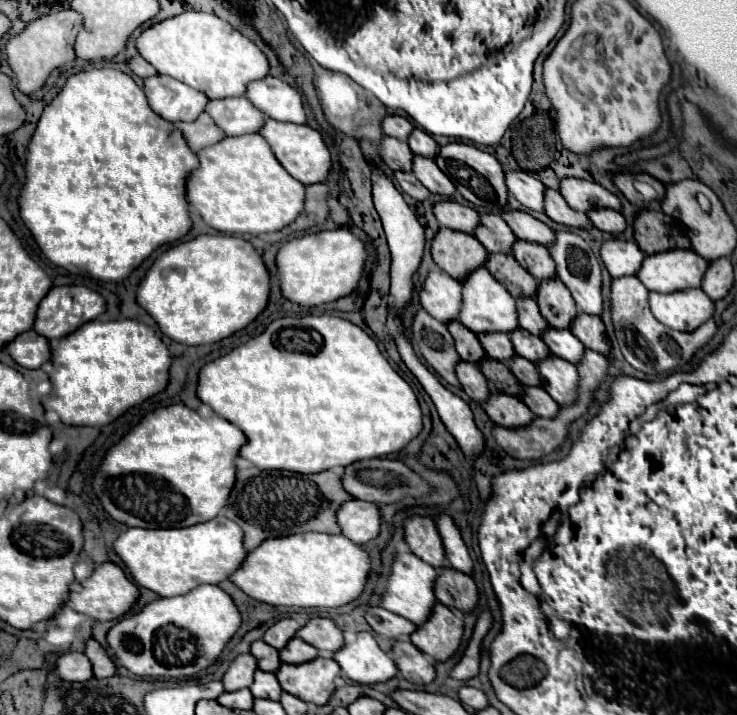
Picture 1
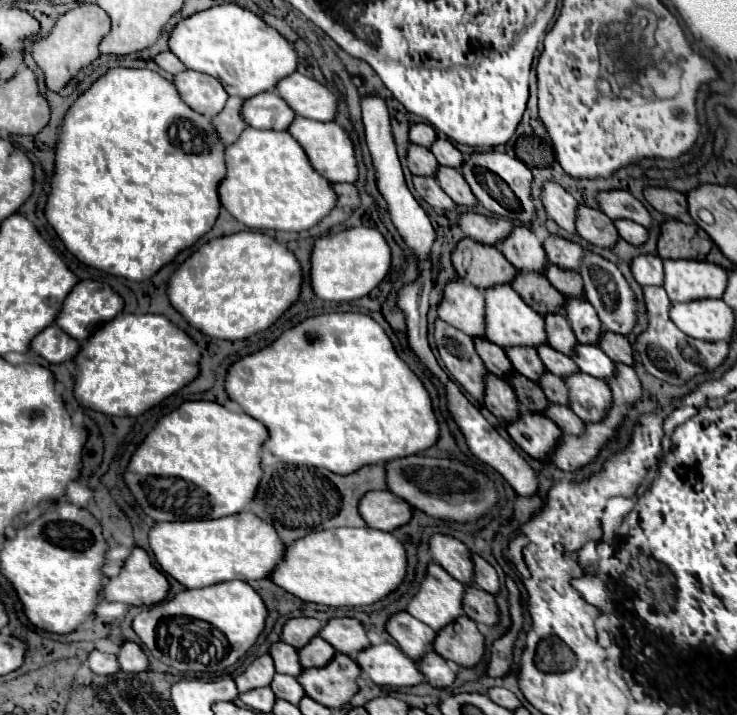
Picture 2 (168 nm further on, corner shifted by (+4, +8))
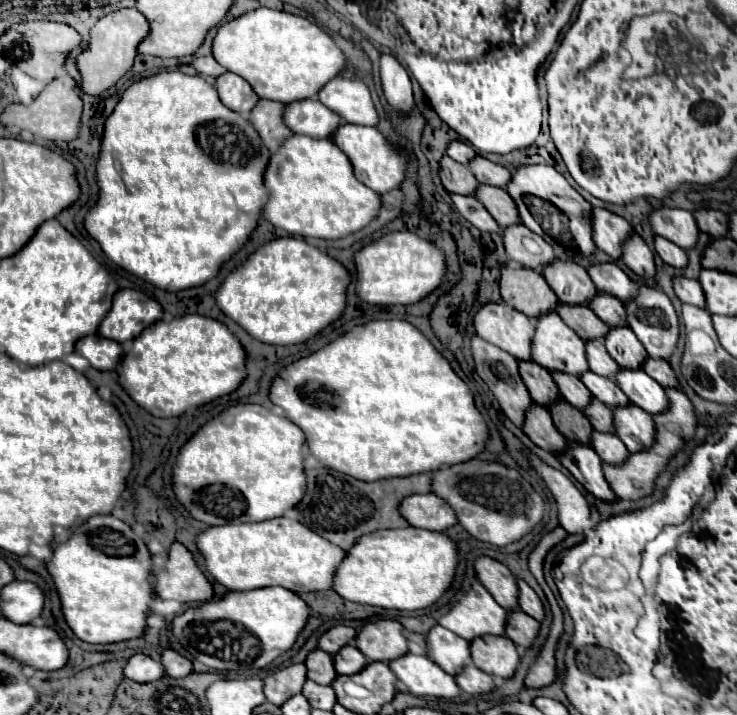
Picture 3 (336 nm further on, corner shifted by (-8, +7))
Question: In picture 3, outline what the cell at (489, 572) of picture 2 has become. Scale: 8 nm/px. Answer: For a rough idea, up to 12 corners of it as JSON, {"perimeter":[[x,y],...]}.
{"perimeter":[[516,578],[518,606],[542,620],[540,598],[524,580]]}

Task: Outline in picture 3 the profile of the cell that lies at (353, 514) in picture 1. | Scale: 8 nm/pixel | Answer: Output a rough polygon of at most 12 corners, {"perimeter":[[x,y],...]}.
{"perimeter":[[436,494],[400,502],[410,526],[442,532],[456,524],[452,508]]}

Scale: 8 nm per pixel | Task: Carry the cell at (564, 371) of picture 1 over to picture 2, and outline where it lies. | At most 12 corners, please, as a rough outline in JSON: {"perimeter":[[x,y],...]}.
{"perimeter":[[566,377],[570,409],[586,423],[602,421],[614,399],[604,381]]}

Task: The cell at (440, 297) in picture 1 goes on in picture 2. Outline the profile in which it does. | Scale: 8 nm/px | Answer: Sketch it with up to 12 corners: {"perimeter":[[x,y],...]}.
{"perimeter":[[450,281],[438,317],[486,337],[484,291]]}

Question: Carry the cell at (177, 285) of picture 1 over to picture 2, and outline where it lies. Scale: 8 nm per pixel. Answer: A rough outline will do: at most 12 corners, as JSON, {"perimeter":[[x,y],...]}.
{"perimeter":[[214,239],[168,283],[204,335],[248,339],[300,297],[296,255]]}

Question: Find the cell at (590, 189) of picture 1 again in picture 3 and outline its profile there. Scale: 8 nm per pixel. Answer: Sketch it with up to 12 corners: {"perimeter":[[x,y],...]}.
{"perimeter":[[660,206],[648,214],[658,236],[684,250],[698,240],[692,212]]}

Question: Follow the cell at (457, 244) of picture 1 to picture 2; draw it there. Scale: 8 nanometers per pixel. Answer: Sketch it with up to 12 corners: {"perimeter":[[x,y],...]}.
{"perimeter":[[462,239],[452,263],[486,291],[510,285],[518,269],[488,245]]}

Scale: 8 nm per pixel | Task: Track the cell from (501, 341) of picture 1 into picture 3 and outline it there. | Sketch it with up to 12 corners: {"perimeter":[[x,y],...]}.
{"perimeter":[[552,374],[566,402],[584,408],[592,394],[570,374]]}

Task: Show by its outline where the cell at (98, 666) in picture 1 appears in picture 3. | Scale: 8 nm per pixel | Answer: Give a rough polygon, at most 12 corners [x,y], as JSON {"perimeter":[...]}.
{"perimeter":[[162,650],[158,662],[166,676],[184,678],[192,662],[174,650]]}

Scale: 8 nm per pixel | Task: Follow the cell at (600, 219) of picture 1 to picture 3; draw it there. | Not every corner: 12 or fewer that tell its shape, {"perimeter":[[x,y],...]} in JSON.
{"perimeter":[[654,236],[654,250],[674,268],[686,266],[686,254],[674,242]]}

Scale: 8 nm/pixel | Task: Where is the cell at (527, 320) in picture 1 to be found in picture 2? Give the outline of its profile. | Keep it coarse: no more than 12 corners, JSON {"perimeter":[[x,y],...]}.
{"perimeter":[[546,315],[548,341],[570,357],[578,345],[564,315]]}

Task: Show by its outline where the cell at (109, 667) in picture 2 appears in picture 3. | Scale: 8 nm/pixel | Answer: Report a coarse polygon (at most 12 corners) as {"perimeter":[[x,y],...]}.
{"perimeter":[[136,652],[124,662],[124,676],[152,682],[164,676],[154,658]]}

